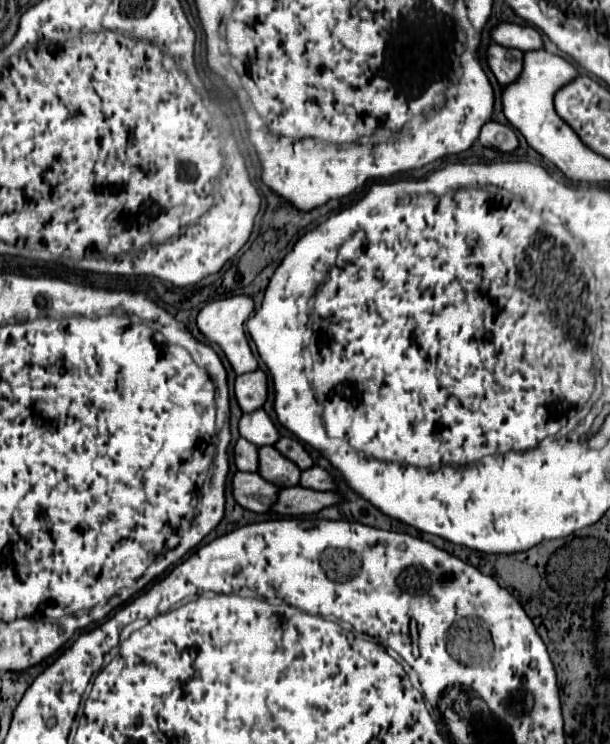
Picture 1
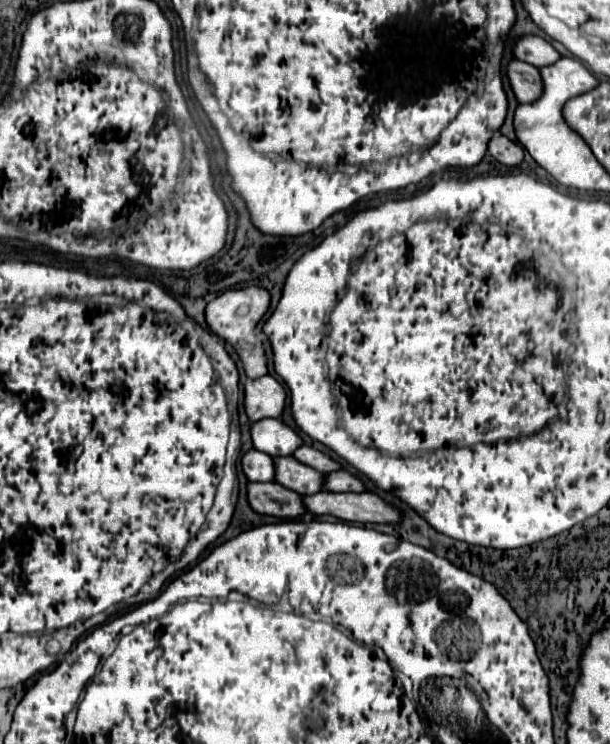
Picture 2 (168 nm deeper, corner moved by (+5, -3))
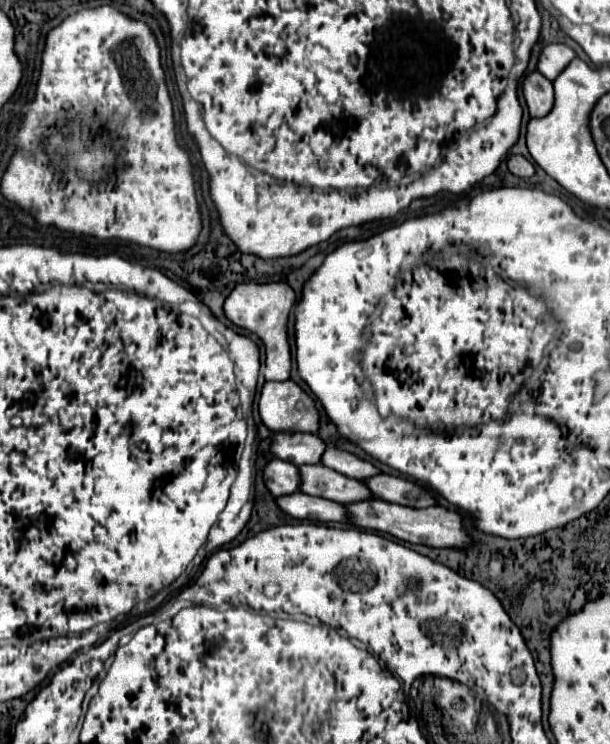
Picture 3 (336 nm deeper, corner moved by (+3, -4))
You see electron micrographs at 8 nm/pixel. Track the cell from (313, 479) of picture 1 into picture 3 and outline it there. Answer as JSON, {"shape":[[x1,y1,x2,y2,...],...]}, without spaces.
{"shape":[[375,474,371,478,365,478,363,484,371,490,375,498,383,498,387,502,397,502,397,504,413,506,413,508,435,506,435,496,431,490,421,488,419,484,405,478]]}

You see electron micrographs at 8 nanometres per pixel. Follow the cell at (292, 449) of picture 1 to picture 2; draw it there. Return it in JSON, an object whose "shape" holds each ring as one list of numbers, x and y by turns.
{"shape":[[309,445,299,447,293,457,297,461,301,461,301,463,313,467,313,469,317,469,317,471,323,471,323,473,327,473,327,471,339,471,341,469,341,463,337,463,335,459,331,459,323,451,319,451,315,447,309,447]]}

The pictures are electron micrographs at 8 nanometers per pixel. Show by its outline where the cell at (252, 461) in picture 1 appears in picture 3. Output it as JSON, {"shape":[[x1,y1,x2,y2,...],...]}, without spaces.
{"shape":[[273,458,263,468,263,482,273,496,293,494,299,488,297,466,291,462,283,462,279,458]]}

